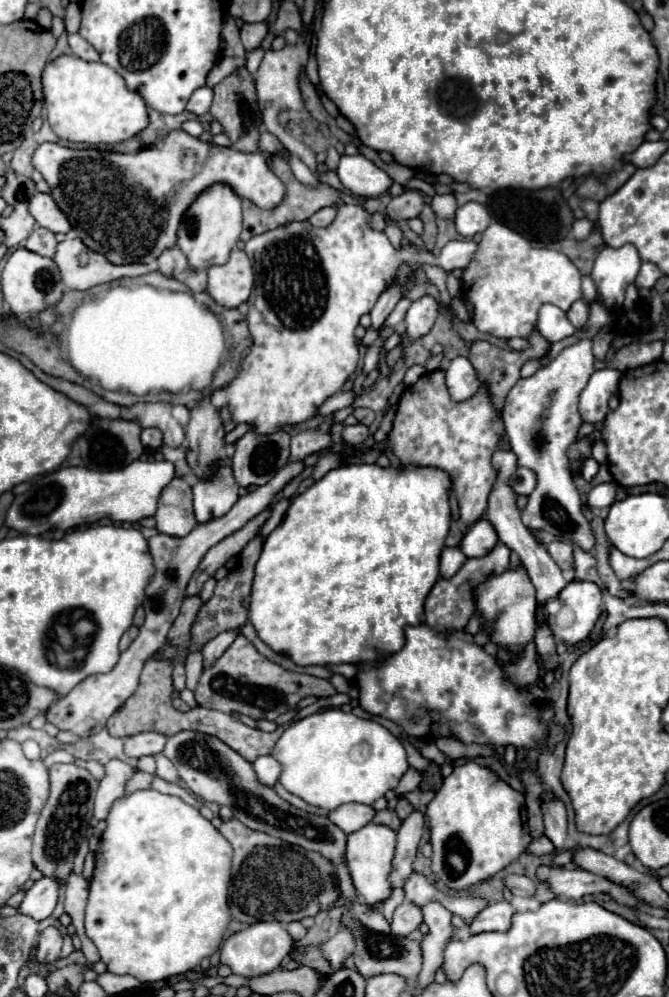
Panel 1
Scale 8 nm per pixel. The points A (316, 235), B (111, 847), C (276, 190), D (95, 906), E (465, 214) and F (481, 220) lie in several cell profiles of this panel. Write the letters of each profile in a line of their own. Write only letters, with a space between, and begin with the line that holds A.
A
B D
C
E F

